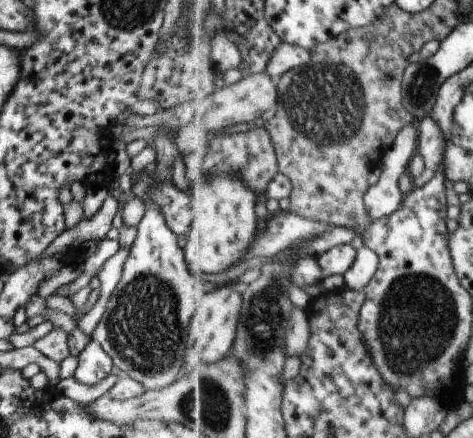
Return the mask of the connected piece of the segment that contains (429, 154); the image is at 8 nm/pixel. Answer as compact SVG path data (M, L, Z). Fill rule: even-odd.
M433 115L423 119L419 129L419 152L425 159L426 168L423 175L415 179L414 183L416 187L424 188L438 176L438 171L442 170L449 143L440 122Z

